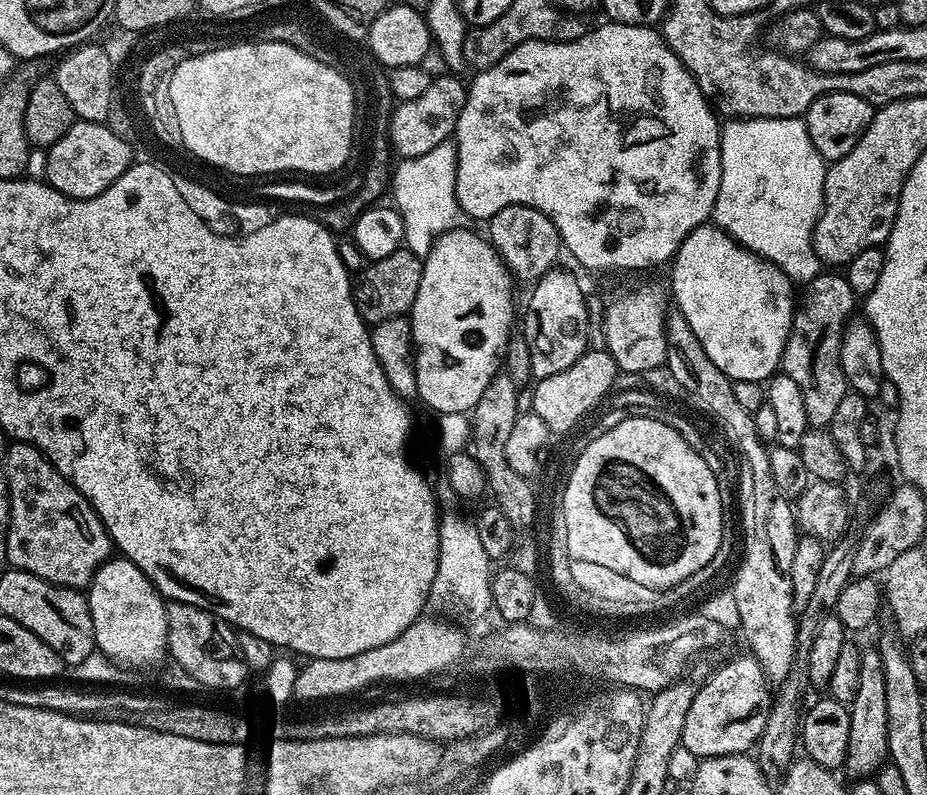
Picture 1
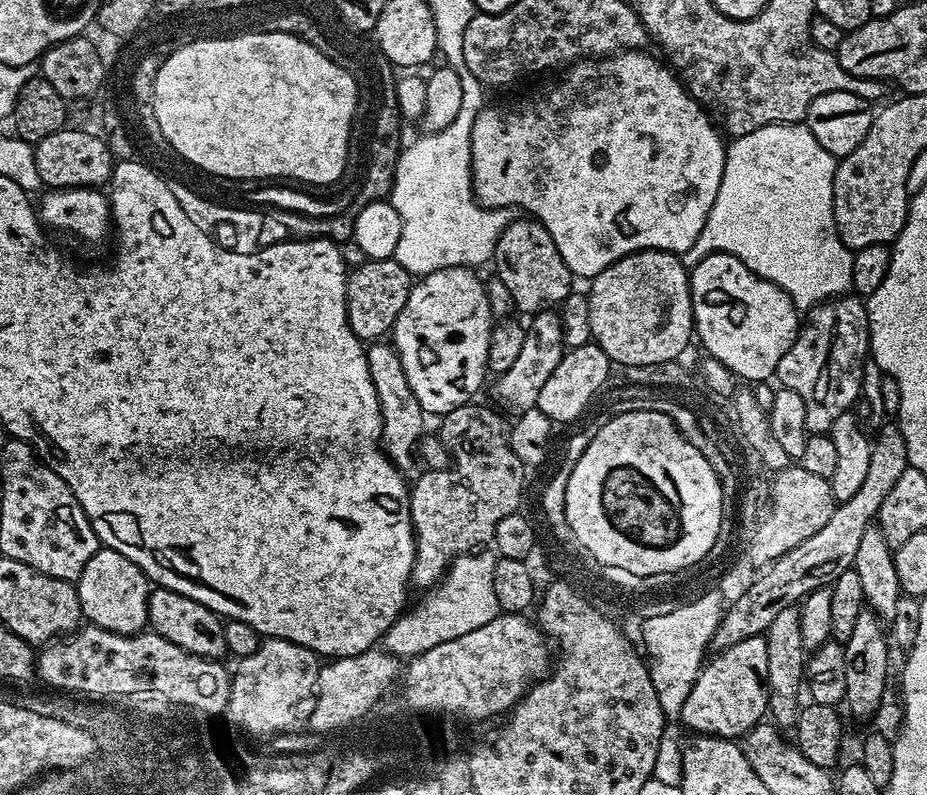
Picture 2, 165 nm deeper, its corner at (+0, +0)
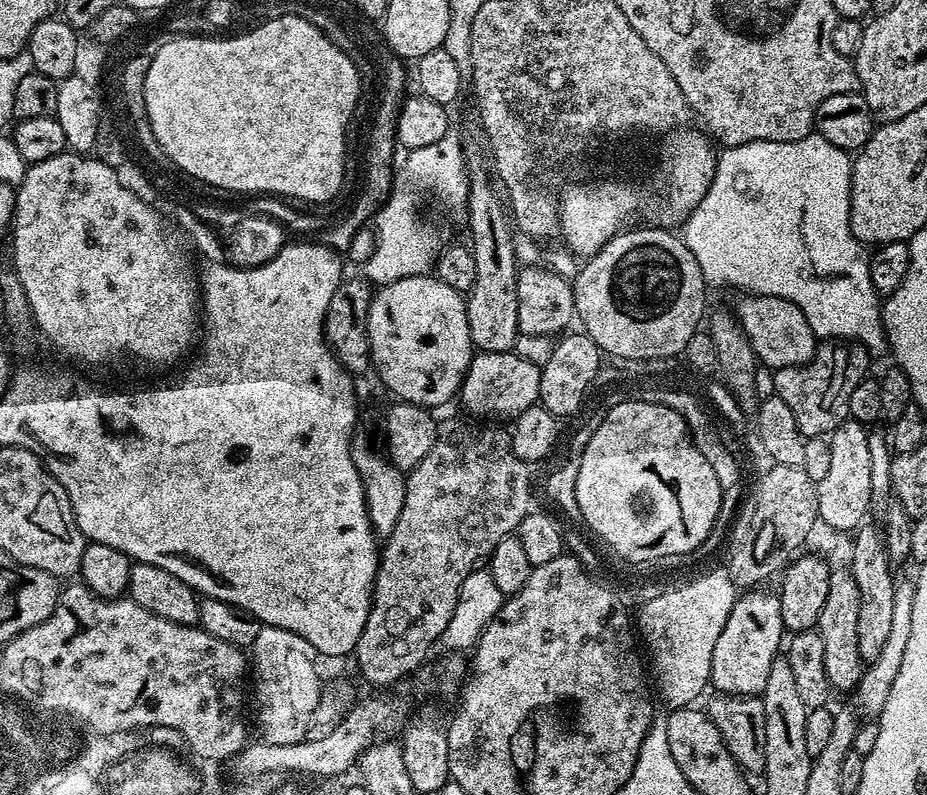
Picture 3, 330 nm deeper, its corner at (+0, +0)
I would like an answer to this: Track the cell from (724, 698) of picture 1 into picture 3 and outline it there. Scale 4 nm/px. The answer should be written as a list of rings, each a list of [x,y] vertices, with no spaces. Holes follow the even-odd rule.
[[[748,590],[737,595],[734,606],[726,618],[726,626],[722,634],[718,634],[718,642],[714,642],[714,658],[712,659],[711,687],[717,693],[726,696],[760,696],[766,686],[766,677],[770,675],[770,666],[778,659],[782,641],[786,636],[786,629],[782,622],[782,606],[779,595],[775,591]]]

